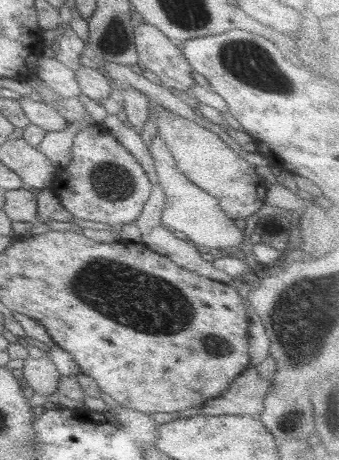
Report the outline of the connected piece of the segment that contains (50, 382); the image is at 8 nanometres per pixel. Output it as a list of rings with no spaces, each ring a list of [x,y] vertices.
[[[48,355],[35,359],[27,357],[21,368],[21,374],[22,384],[29,386],[35,394],[41,394],[41,396],[52,394],[56,390],[60,377]]]

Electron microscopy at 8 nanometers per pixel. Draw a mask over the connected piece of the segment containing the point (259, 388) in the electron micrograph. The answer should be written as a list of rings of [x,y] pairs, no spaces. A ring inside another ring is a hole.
[[[255,366],[248,367],[236,376],[218,396],[205,401],[196,410],[201,415],[252,415],[263,410],[264,396],[270,387],[270,380],[261,379],[255,373]]]

